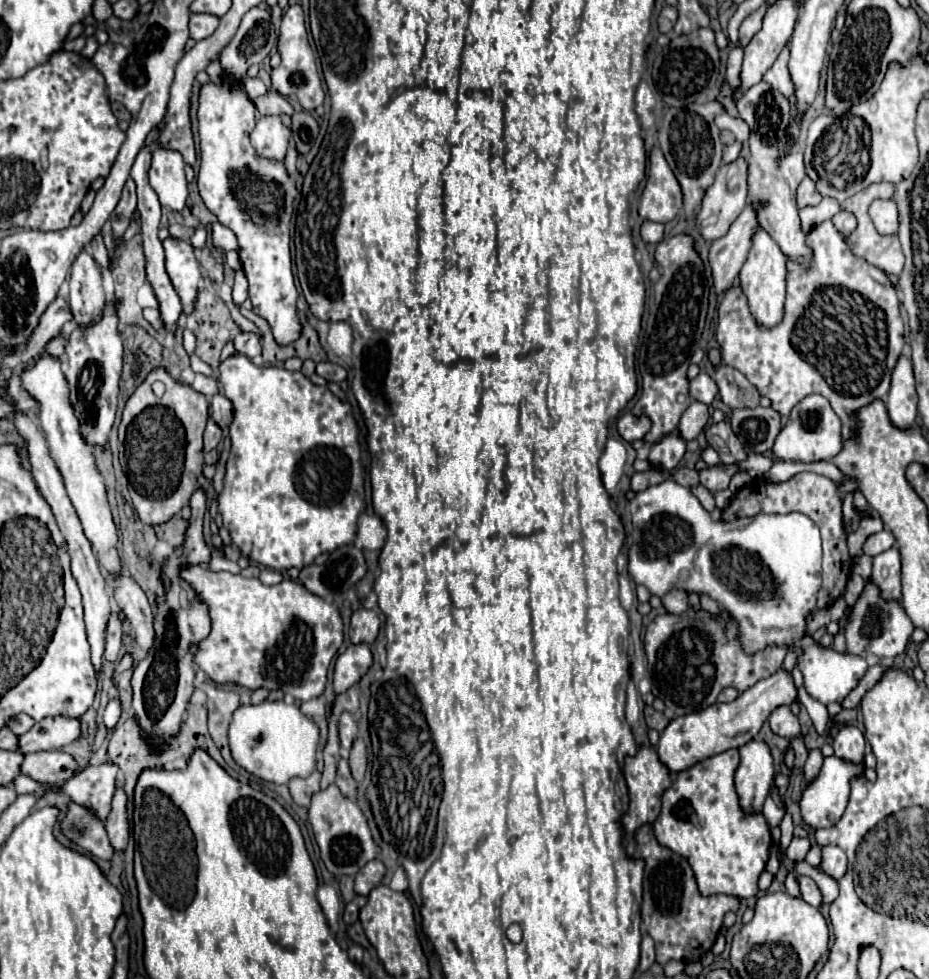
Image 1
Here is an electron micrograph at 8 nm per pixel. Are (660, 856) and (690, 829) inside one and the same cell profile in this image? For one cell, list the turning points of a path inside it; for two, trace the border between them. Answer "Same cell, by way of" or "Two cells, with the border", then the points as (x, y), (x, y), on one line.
Two cells, with the border (652, 824), (654, 837), (661, 843), (661, 846), (666, 846), (675, 854), (682, 856), (691, 865), (701, 896), (709, 897), (715, 894), (736, 896)

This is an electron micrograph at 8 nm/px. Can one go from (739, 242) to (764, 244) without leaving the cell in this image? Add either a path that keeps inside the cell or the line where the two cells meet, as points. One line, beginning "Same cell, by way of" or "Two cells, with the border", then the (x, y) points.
Two cells, with the border (737, 282), (739, 272), (747, 259), (753, 234), (757, 231), (758, 225)

